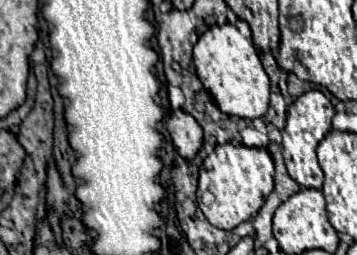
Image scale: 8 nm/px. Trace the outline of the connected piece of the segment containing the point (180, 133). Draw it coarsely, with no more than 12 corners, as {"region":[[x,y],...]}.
{"region":[[175,110],[167,122],[179,156],[193,160],[203,146],[195,118]]}

